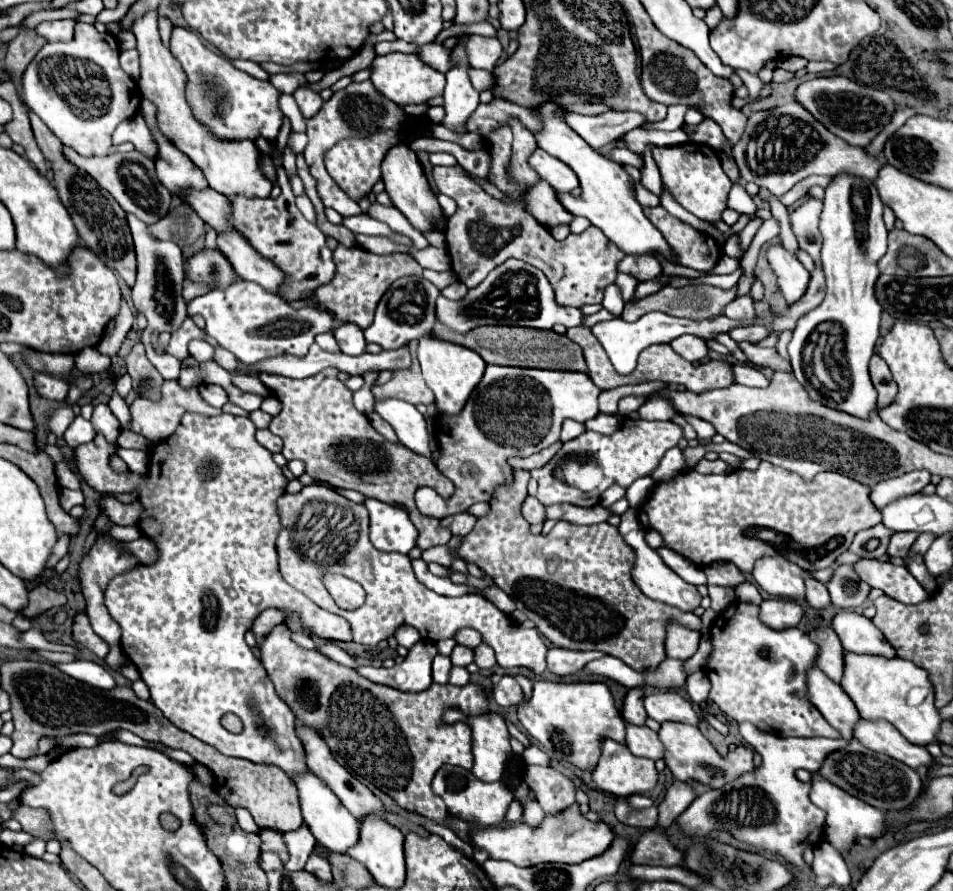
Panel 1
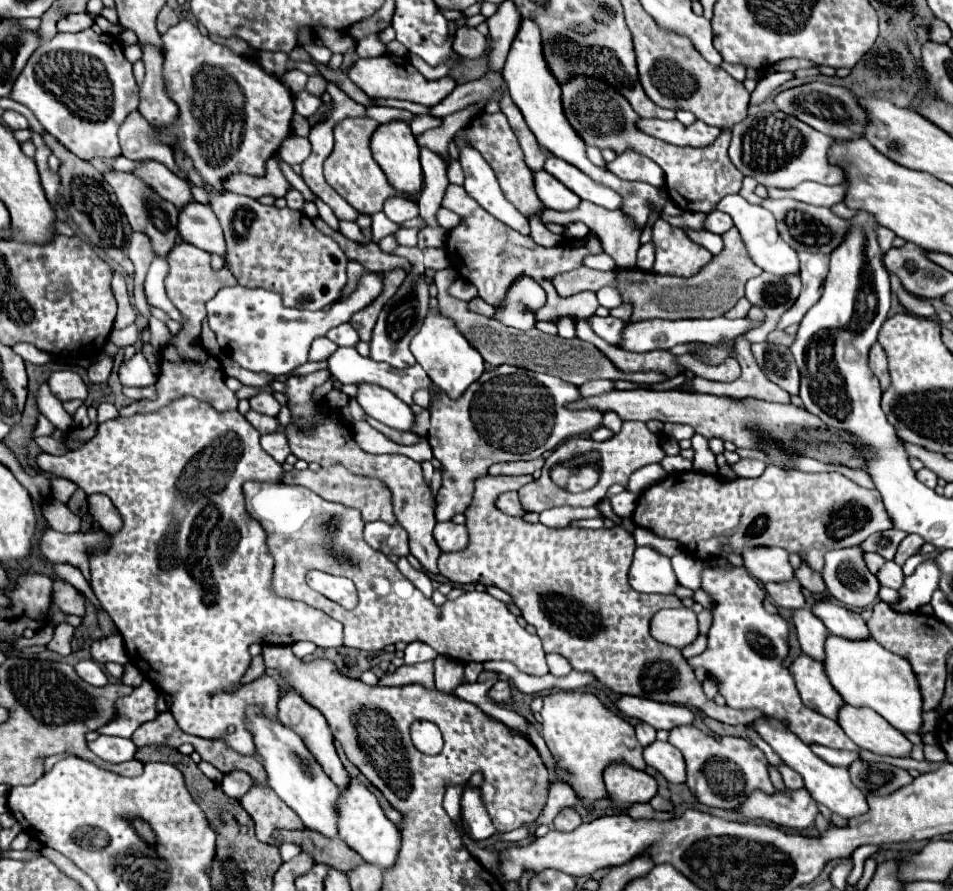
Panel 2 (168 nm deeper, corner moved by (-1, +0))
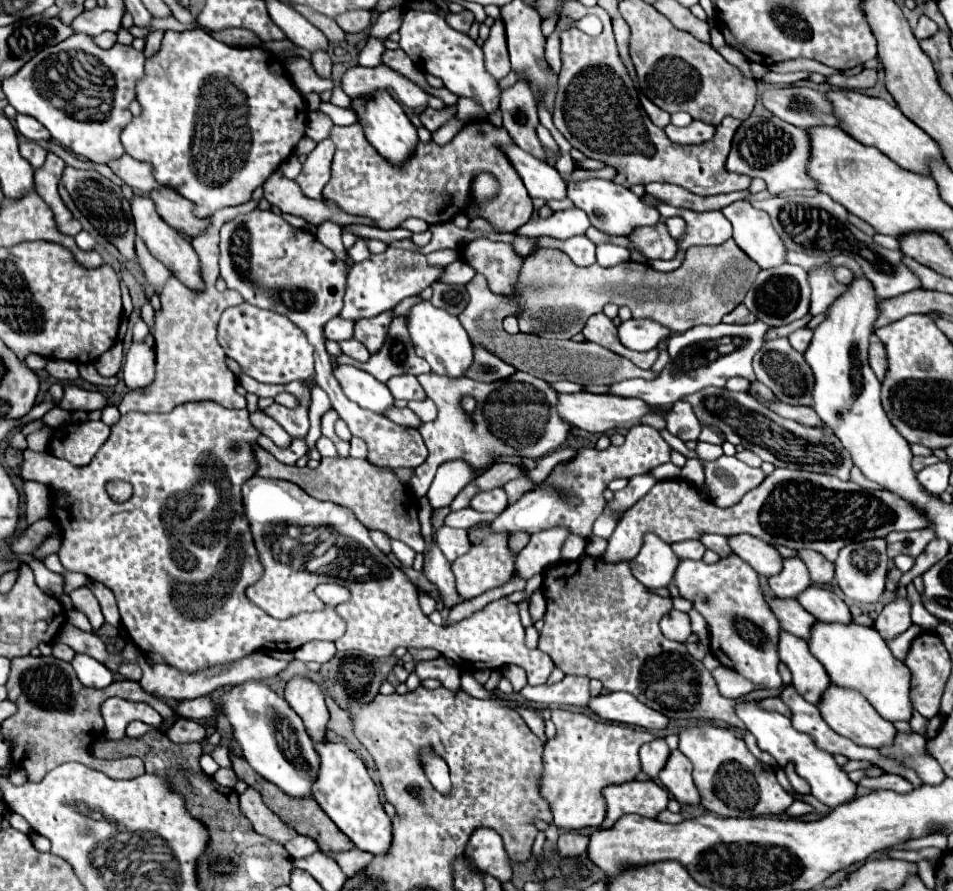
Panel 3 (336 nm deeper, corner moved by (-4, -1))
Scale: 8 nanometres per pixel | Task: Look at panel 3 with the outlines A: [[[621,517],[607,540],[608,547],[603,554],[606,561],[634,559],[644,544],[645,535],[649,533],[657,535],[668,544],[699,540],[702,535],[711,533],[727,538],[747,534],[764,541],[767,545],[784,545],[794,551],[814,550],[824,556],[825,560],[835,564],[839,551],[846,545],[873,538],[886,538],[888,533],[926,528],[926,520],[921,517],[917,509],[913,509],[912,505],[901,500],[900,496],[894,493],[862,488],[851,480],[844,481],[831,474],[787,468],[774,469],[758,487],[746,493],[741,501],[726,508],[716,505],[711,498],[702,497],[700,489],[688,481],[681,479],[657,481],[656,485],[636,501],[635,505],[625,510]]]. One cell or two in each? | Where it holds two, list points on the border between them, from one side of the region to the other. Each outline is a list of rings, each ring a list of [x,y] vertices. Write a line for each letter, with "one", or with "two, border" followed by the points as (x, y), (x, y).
A: one

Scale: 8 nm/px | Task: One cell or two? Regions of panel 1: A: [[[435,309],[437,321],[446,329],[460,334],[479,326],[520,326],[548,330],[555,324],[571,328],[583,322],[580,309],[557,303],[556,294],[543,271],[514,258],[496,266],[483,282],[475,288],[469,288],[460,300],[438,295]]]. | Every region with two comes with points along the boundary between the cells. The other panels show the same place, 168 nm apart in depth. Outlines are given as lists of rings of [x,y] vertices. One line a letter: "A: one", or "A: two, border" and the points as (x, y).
A: one

